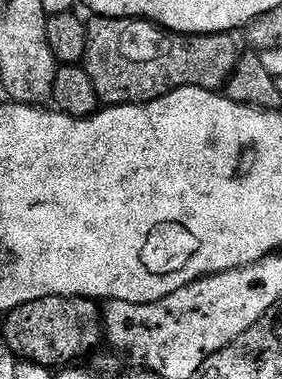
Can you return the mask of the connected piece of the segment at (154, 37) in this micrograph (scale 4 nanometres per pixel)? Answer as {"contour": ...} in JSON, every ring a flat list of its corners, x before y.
{"contour":[[92,16,86,23,88,39,82,65,104,106,152,102,183,86,223,91,242,53,228,32,178,34,138,18]]}

